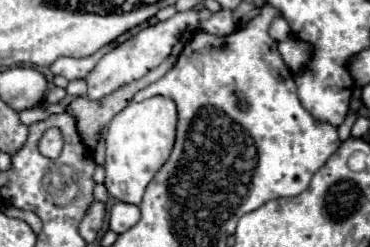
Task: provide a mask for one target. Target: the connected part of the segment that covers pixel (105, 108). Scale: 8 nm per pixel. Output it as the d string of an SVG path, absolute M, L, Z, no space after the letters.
M169 56L165 62L161 62L155 70L147 72L143 78L129 82L127 86L121 86L119 90L107 94L107 98L99 98L99 100L89 100L89 98L75 98L69 106L67 112L71 116L75 116L77 120L77 128L79 134L85 142L87 148L93 148L97 144L97 136L99 132L109 124L109 120L121 112L133 98L133 94L149 84L153 84L155 80L159 80L167 70L171 70L171 66L175 66L177 56Z

